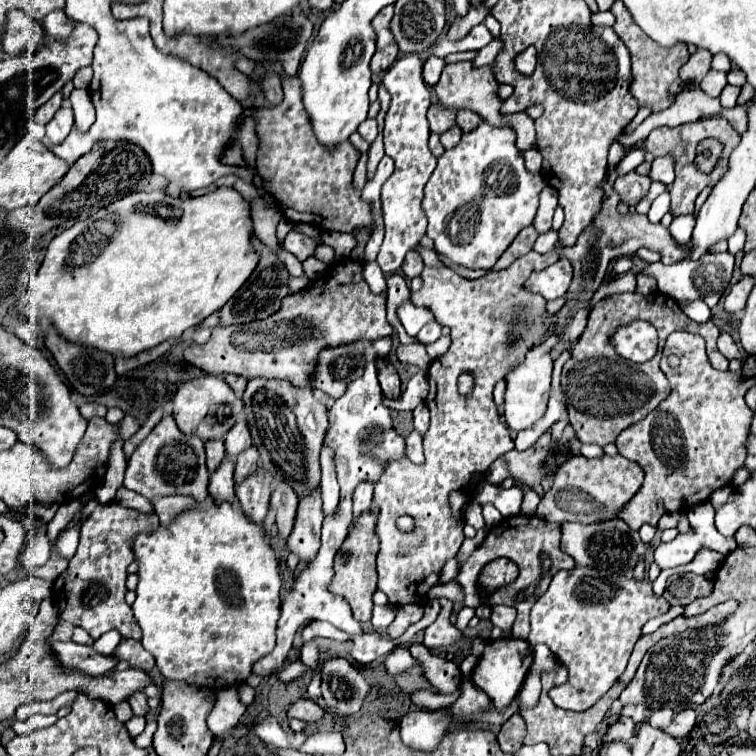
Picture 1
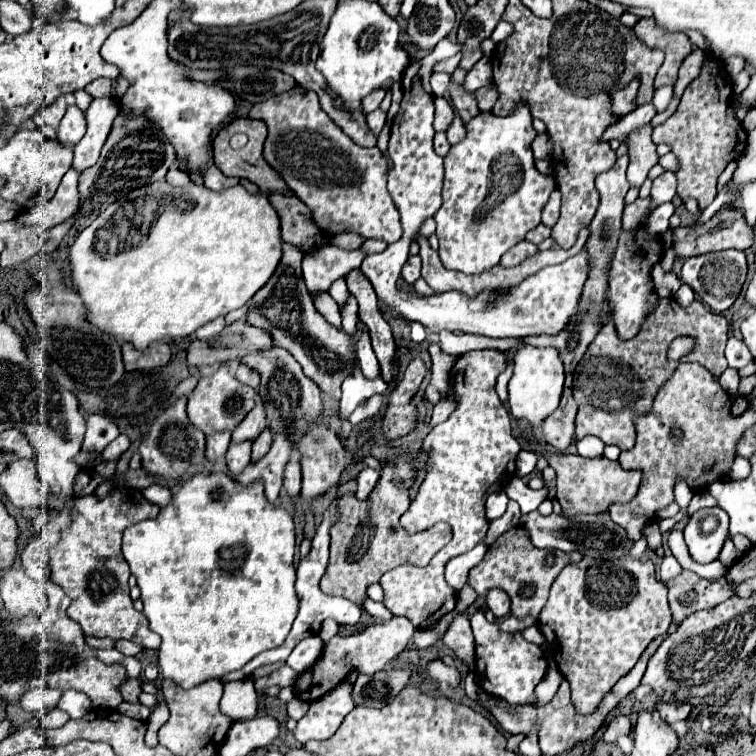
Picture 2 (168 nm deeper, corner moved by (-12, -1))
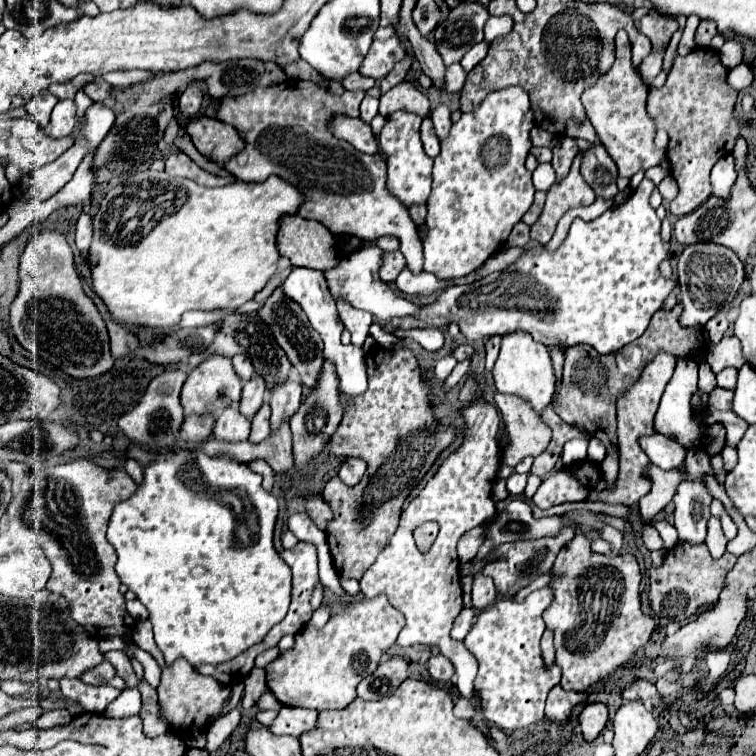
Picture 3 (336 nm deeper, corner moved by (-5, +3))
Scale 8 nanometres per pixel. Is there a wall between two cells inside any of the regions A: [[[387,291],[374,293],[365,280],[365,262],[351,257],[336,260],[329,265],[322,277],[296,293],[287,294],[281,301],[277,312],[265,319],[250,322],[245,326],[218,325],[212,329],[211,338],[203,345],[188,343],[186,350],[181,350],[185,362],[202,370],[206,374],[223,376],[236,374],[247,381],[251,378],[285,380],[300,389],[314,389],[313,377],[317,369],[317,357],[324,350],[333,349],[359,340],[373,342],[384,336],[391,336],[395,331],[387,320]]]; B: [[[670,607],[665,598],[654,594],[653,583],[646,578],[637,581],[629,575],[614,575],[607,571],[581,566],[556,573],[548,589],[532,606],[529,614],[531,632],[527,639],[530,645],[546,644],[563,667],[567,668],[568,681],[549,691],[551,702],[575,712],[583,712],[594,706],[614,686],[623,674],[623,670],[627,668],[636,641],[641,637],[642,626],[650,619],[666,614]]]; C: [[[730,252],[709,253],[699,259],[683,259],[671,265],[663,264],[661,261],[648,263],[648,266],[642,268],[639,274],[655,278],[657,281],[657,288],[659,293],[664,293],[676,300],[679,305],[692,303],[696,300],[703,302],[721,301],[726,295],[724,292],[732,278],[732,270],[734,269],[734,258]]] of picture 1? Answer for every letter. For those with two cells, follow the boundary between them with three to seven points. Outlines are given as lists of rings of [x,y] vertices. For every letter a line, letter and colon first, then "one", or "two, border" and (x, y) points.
A: one
B: one
C: one

